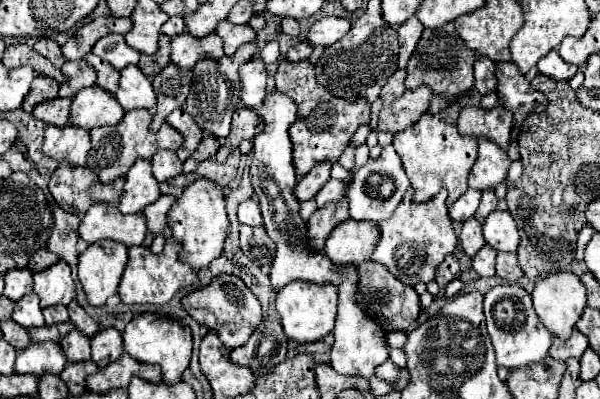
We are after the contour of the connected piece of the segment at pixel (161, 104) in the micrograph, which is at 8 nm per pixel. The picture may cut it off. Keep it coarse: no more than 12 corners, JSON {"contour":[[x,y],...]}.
{"contour":[[169,64],[153,78],[157,132],[165,118],[185,104],[189,70]]}

